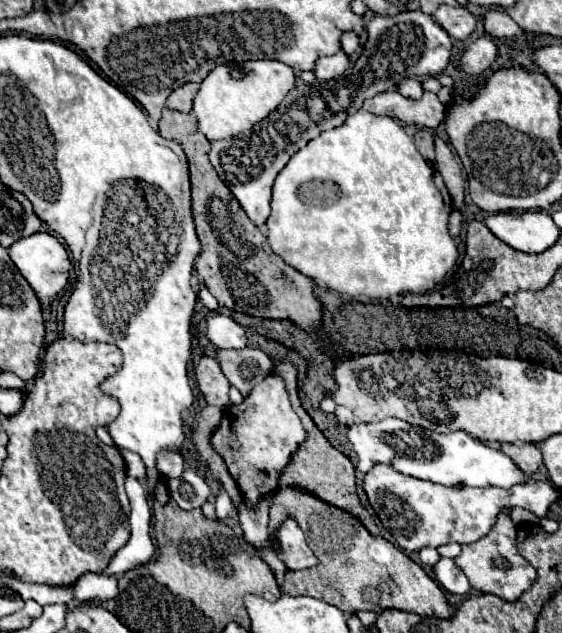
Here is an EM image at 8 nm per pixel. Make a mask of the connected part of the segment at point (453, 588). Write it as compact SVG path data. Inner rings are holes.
M441 557L439 563L437 563L433 569L435 569L435 577L437 577L439 585L445 587L449 593L455 593L455 595L465 595L465 593L469 593L471 585L469 585L467 577L463 575L463 571L455 565L453 559Z

